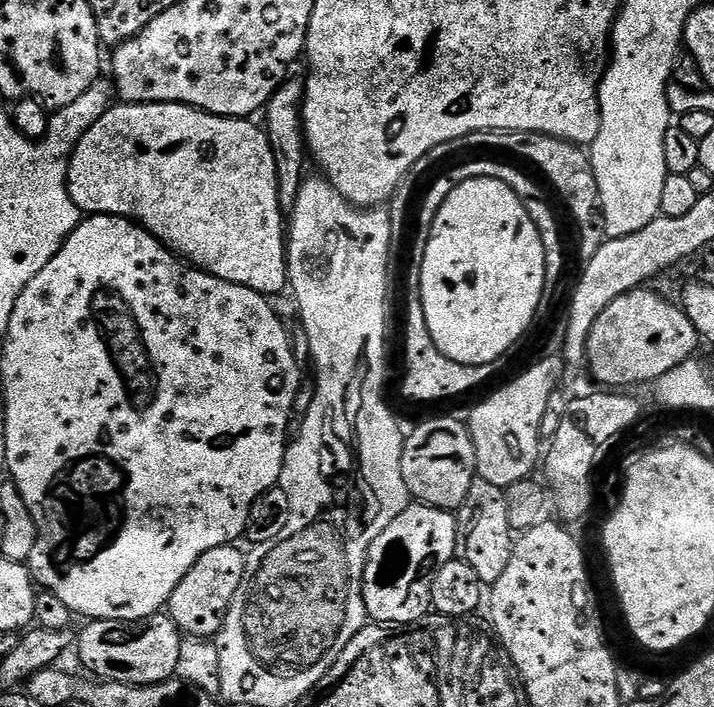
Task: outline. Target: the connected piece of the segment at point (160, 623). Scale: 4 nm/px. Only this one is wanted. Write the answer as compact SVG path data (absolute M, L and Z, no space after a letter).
M167 614L145 620L93 620L78 632L83 671L101 680L113 680L130 686L150 686L173 679L178 670L182 633Z

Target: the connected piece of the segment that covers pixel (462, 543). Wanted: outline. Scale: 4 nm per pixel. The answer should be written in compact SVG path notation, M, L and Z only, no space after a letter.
M479 478L473 480L466 498L461 502L460 507L455 509L454 515L456 556L462 562L466 562L466 566L470 566L474 574L478 574L481 585L496 584L510 562L514 543L514 529L510 522L505 489Z

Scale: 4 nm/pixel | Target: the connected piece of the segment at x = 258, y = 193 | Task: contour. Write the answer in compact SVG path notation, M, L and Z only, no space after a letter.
M117 103L108 109L78 142L68 162L68 193L79 206L81 213L102 216L125 216L134 220L141 228L165 244L171 252L197 267L201 272L246 286L269 298L276 298L280 291L289 287L288 254L286 251L286 216L280 207L278 198L278 174L274 166L274 150L268 141L267 131L259 123L248 118L234 116L215 116L203 112L201 108L192 108L188 104L126 104Z

